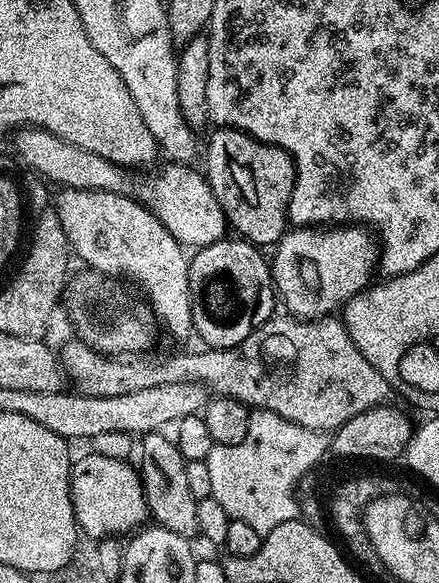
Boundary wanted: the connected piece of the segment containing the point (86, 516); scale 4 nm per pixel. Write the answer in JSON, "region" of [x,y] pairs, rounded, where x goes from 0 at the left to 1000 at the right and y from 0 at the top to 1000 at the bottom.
{"region":[[[207,774],[194,777],[194,784],[175,782],[166,789],[159,822],[164,868],[180,913],[189,919],[194,914],[212,925],[230,925],[317,909],[342,887],[317,810],[303,799],[298,804],[292,791],[241,787],[241,780]]]}

